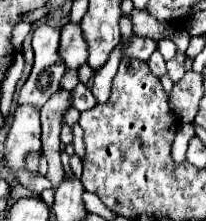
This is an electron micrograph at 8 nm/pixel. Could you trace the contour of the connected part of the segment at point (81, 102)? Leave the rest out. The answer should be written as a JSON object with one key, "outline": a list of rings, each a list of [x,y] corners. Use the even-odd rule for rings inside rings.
{"outline":[[[79,83],[75,89],[71,89],[71,107],[75,107],[77,111],[87,111],[87,109],[91,109],[95,103],[97,103],[97,101],[95,101],[93,93],[91,93],[83,83]]]}

